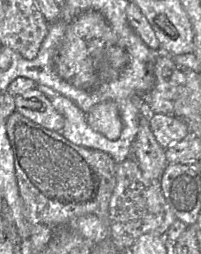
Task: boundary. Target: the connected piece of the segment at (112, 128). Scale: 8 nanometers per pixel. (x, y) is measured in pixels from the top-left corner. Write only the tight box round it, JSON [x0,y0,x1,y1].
[86,101,122,140]

